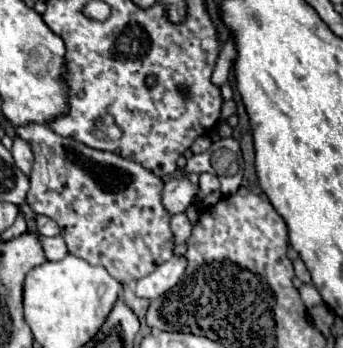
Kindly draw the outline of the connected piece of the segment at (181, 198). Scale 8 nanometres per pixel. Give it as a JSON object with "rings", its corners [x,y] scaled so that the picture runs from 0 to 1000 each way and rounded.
{"rings":[[[501,506],[478,529],[472,580],[496,615],[519,615],[519,609],[536,609],[542,598],[554,598],[566,586],[566,575],[577,569],[577,557],[583,557],[583,540],[571,529],[560,529],[548,517],[548,506],[525,506],[525,511]]]}

